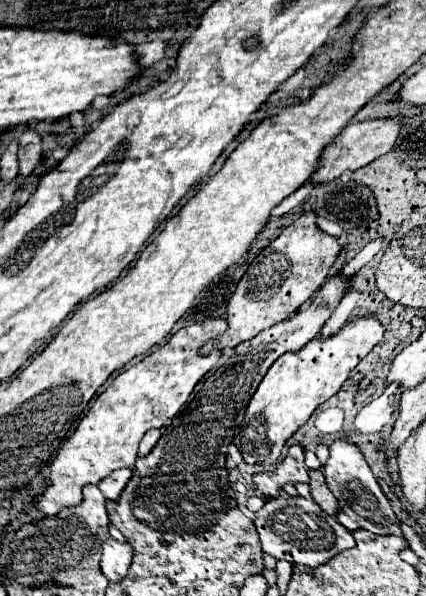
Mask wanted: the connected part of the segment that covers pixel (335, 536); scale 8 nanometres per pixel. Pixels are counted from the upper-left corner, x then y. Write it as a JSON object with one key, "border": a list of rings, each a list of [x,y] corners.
{"border":[[[274,497],[264,503],[264,507],[256,513],[254,525],[260,535],[262,551],[274,555],[276,559],[286,559],[290,563],[302,563],[308,567],[318,567],[328,563],[340,551],[352,549],[354,537],[352,533],[338,523],[336,517],[328,515],[314,499],[296,497]]]}

